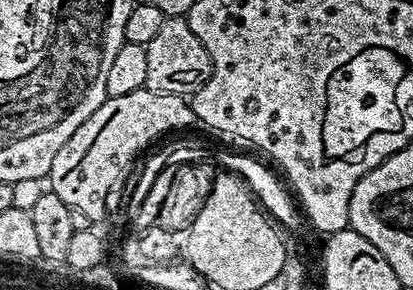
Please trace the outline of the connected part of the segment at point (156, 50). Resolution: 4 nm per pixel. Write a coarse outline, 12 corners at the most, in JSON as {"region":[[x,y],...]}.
{"region":[[164,17],[145,56],[146,89],[193,96],[211,57],[186,17]]}

